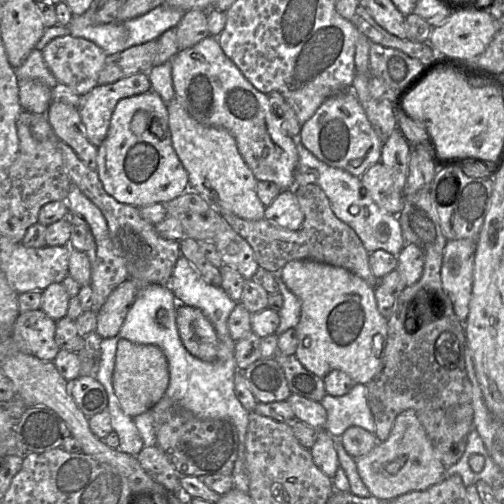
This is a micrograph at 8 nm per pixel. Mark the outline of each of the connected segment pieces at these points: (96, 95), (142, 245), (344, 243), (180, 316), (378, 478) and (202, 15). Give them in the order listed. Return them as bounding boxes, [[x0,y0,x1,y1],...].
[[78,72,151,148],[58,141,181,285],[209,184,379,287],[176,304,219,362],[354,409,447,502],[176,10,210,50]]

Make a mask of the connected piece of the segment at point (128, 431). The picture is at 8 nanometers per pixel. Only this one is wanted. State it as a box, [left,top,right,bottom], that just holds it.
[107,395,144,456]

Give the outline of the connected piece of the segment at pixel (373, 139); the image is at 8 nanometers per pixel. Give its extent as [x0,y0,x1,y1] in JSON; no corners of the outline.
[300,90,383,177]

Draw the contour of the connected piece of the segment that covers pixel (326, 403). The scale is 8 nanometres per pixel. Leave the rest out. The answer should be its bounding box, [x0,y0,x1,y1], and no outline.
[320,383,375,438]

